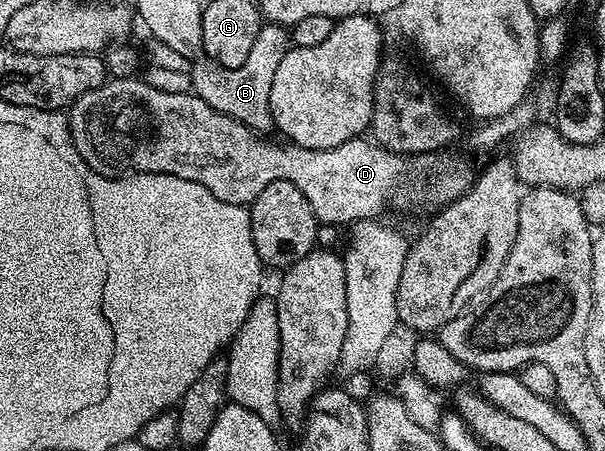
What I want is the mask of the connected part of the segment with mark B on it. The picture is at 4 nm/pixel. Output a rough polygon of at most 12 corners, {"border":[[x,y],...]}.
{"border":[[267,22],[238,68],[191,64],[195,96],[253,132],[273,130],[289,30]]}

